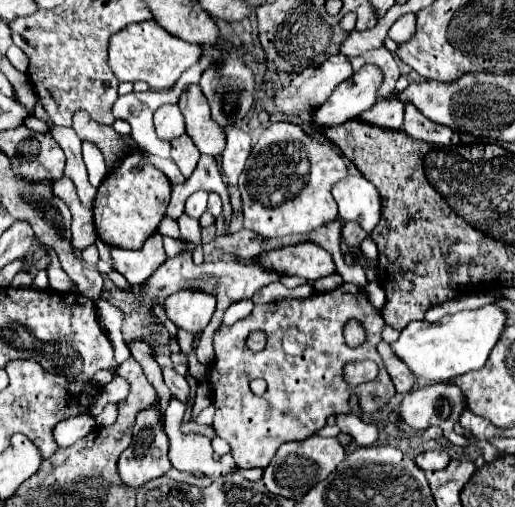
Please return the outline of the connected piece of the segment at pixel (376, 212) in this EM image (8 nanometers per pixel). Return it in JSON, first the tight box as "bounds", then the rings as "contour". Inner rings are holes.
{"bounds":[333,174,381,234],"contour":[[[349,174],[333,186],[333,198],[345,222],[359,222],[361,228],[371,234],[381,218],[381,196],[369,180],[361,174]]]}

